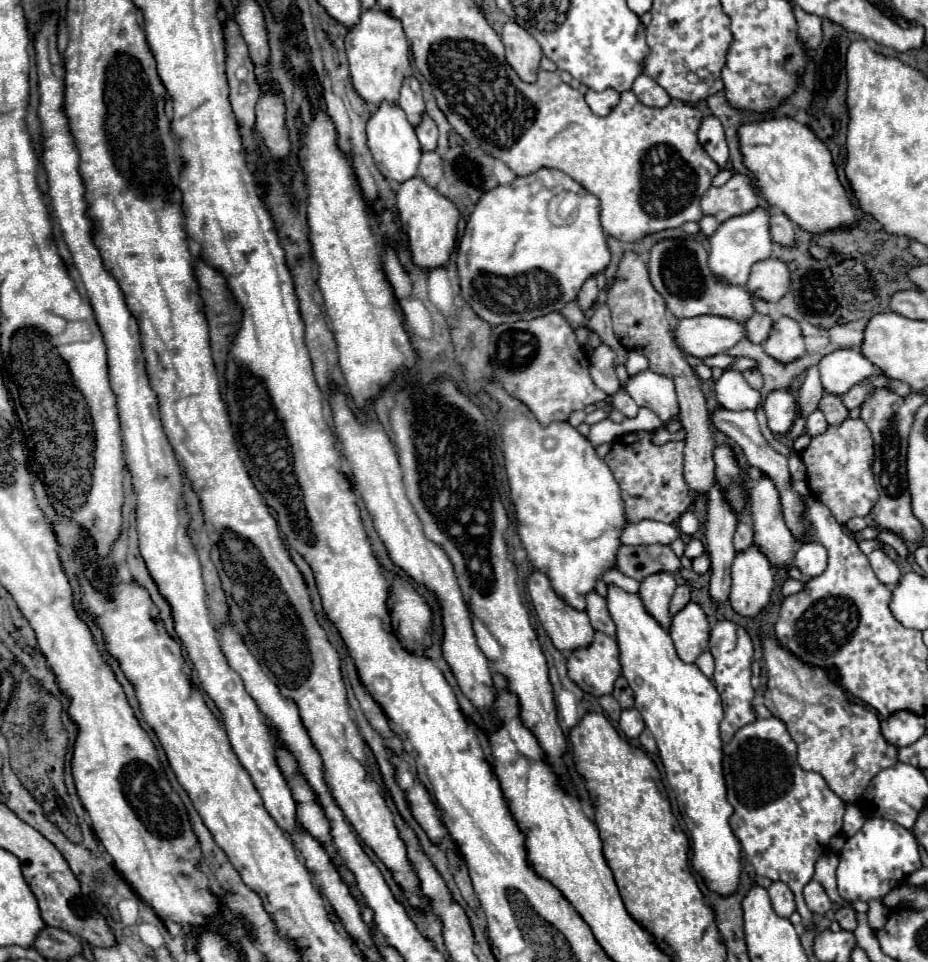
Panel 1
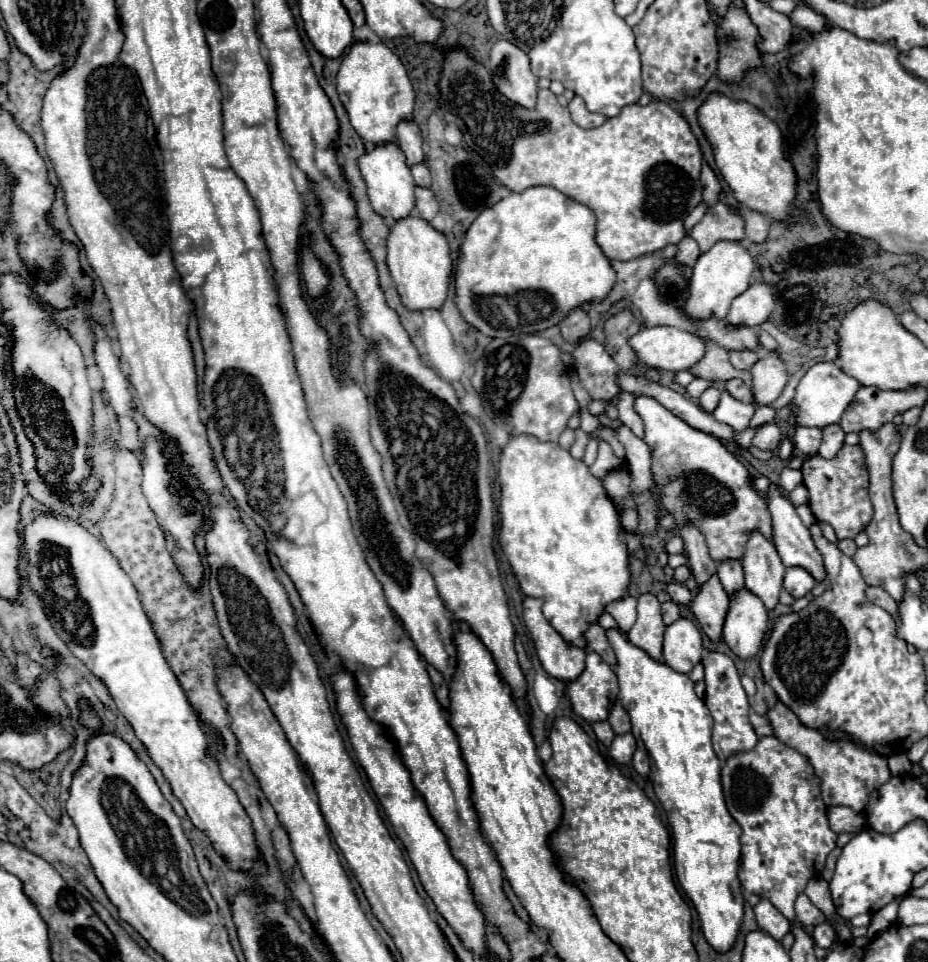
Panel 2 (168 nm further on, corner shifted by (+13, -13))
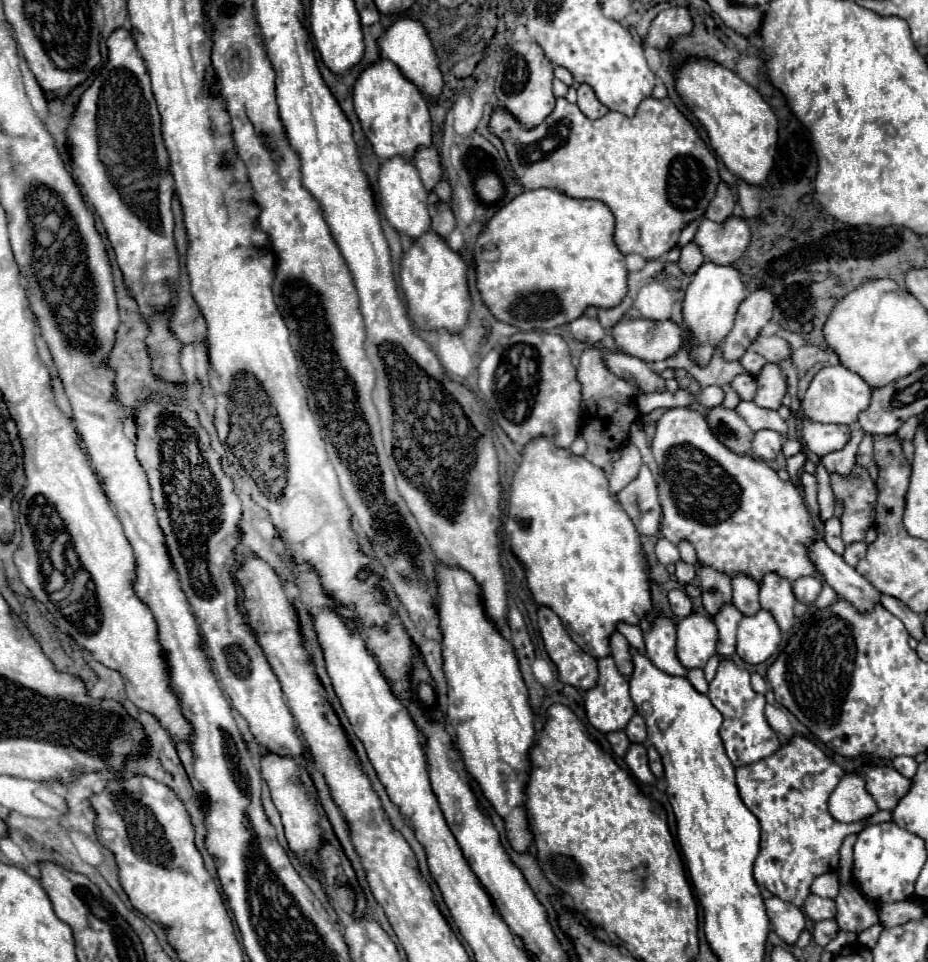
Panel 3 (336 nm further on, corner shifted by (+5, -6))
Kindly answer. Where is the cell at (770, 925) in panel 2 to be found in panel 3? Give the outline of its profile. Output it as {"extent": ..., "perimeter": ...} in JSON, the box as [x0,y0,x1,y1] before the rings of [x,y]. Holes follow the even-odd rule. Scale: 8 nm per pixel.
{"extent":[765,897,805,945],"perimeter":[[[779,897],[765,899],[769,921],[775,929],[775,933],[789,945],[793,945],[799,937],[799,933],[805,927],[805,915],[799,907],[791,905],[789,901],[783,901]]]}

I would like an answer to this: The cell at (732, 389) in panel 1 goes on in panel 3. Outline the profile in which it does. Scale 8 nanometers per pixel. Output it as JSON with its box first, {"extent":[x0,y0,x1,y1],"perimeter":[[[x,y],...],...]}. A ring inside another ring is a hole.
{"extent":[735,401,787,435],"perimeter":[[[739,401],[735,411],[747,421],[747,425],[753,431],[773,429],[773,431],[779,431],[781,435],[787,433],[787,423],[779,417],[779,413],[773,409],[763,409],[763,407],[755,405],[755,401]]]}

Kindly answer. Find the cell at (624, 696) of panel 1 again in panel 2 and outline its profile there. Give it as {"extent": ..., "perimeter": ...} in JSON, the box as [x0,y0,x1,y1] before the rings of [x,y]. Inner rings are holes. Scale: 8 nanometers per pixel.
{"extent":[609,702,631,734],"perimeter":[[[615,702],[613,710],[611,710],[611,716],[609,716],[609,724],[615,730],[615,734],[631,732],[631,720],[629,720],[625,708],[621,706],[621,702]]]}

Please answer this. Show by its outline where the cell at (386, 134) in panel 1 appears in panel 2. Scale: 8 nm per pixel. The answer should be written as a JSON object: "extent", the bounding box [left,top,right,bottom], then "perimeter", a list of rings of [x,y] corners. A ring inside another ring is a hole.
{"extent":[359,142,415,218],"perimeter":[[[391,142],[385,146],[373,146],[365,156],[359,158],[359,168],[365,178],[367,194],[371,206],[383,218],[407,218],[415,210],[415,182],[409,166],[405,164],[405,156],[401,148]]]}

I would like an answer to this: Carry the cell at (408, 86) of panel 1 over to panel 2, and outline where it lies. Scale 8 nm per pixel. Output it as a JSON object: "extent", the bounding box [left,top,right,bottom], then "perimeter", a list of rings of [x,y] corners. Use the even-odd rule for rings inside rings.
{"extent":[397,122,425,164],"perimeter":[[[403,122],[397,128],[397,144],[403,150],[407,164],[421,164],[425,160],[423,156],[423,136],[415,122]]]}

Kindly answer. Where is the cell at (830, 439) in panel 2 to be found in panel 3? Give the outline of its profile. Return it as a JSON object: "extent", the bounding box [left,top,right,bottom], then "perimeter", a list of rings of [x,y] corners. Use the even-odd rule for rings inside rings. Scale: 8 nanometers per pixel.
{"extent":[821,429,863,475],"perimeter":[[[851,429],[851,437],[843,449],[827,453],[825,457],[821,457],[821,463],[827,467],[827,471],[849,475],[853,465],[855,465],[855,455],[857,455],[857,447],[859,447],[861,439],[863,439],[863,431]]]}

